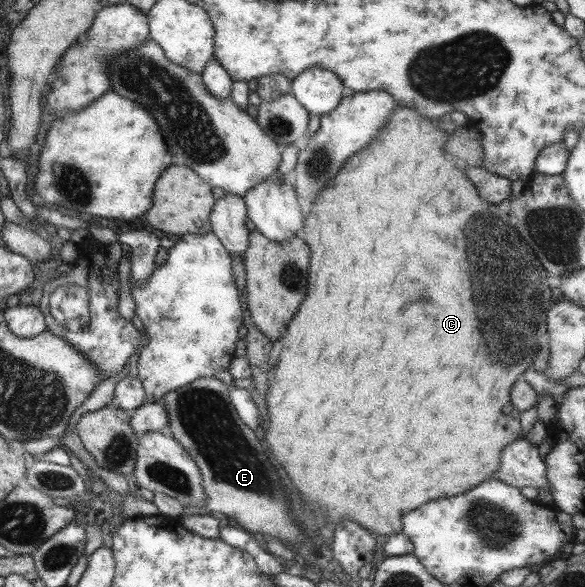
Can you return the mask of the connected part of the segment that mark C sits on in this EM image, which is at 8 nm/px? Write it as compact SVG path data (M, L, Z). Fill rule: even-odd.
M394 106L388 119L383 123L383 127L380 126L377 129L376 135L362 149L358 149L354 155L350 155L344 161L340 166L340 171L329 179L323 188L320 188L317 196L311 201L308 216L303 221L304 243L309 247L307 292L298 311L289 321L285 334L278 339L278 341L281 340L282 348L272 366L272 379L269 379L268 389L264 395L268 421L270 421L268 423L270 427L266 431L266 443L270 447L270 453L284 467L292 485L312 505L316 515L324 511L324 515L330 517L326 521L332 521L332 523L336 523L342 515L362 517L354 521L358 525L364 525L368 531L374 531L374 535L386 538L402 533L400 531L402 524L398 517L402 511L420 507L438 497L458 495L460 492L472 489L480 482L489 480L499 468L500 454L504 447L521 438L519 411L512 407L509 391L513 383L521 377L524 369L531 366L532 358L540 349L538 337L544 335L547 329L546 312L552 305L550 291L548 291L551 280L532 250L517 233L515 219L508 213L507 205L486 203L478 195L465 171L444 157L444 141L449 138L449 134L437 128L432 123L432 119L434 118L428 119L416 111L410 111L407 107ZM372 255L384 263L386 261L390 263L390 269L384 269L382 273L384 287L372 281L368 287L362 287L360 283L360 267L362 263L366 265L368 259L372 261ZM420 263L424 263L422 267L426 267L428 275L430 273L434 275L434 281L428 285L428 289L422 289L422 293L414 285L414 281L408 279L410 265L420 267ZM512 287L516 289L520 287L522 295L512 295ZM382 449L390 453L386 455L368 453L368 451L382 451Z

